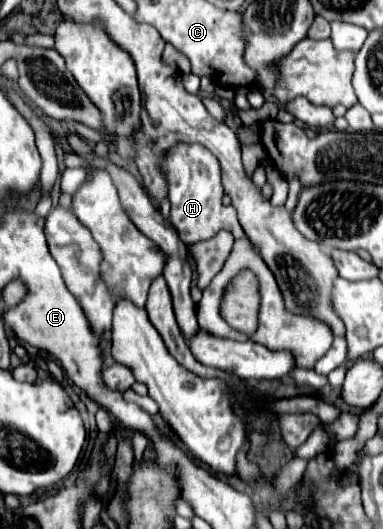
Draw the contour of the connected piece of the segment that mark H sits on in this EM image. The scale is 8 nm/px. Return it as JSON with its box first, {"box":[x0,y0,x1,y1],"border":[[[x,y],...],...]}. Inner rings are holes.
{"box":[162,144,244,244],"border":[[[178,144],[172,148],[170,156],[164,158],[162,170],[168,178],[168,198],[172,204],[170,222],[178,230],[178,236],[184,244],[194,244],[200,240],[212,238],[222,228],[232,232],[234,238],[244,238],[244,230],[236,218],[236,210],[222,206],[222,184],[220,184],[220,166],[218,160],[198,144]]]}

